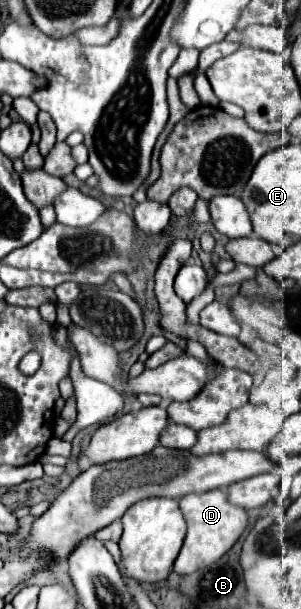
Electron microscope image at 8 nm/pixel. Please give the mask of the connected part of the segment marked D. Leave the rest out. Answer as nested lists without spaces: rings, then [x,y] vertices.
[[[212,490],[212,492],[202,492],[202,494],[192,492],[180,498],[180,510],[188,522],[188,534],[174,562],[174,572],[178,574],[192,574],[216,562],[238,542],[238,538],[248,526],[248,512],[240,506],[230,504],[226,490]]]

